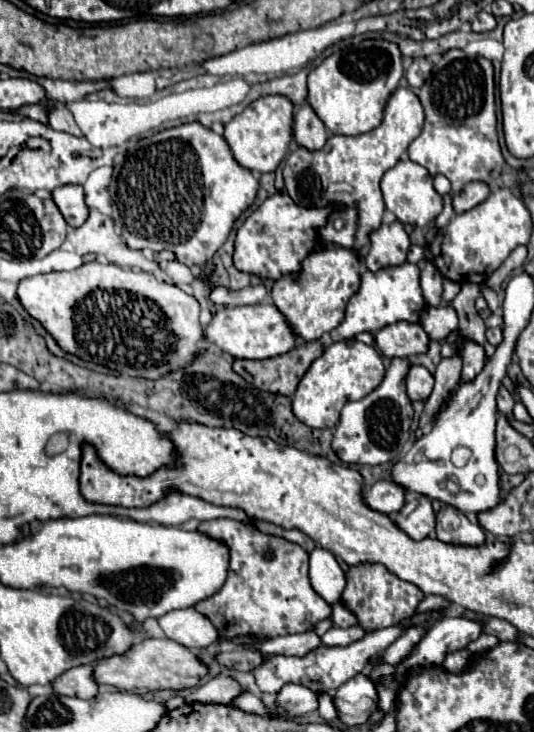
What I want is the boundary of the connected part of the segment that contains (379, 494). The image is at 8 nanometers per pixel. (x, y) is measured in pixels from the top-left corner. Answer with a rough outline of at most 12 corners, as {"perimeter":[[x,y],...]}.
{"perimeter":[[379,480],[363,494],[383,514],[405,506],[405,488]]}

